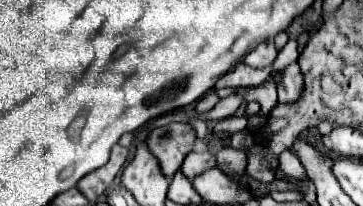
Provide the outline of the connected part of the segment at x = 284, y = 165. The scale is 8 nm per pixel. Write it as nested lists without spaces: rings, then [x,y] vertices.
[[[285,150],[281,156],[279,156],[279,166],[277,166],[279,172],[283,172],[287,178],[291,180],[305,180],[307,178],[307,172],[303,168],[303,164],[297,160],[297,156],[293,156],[289,150]]]

